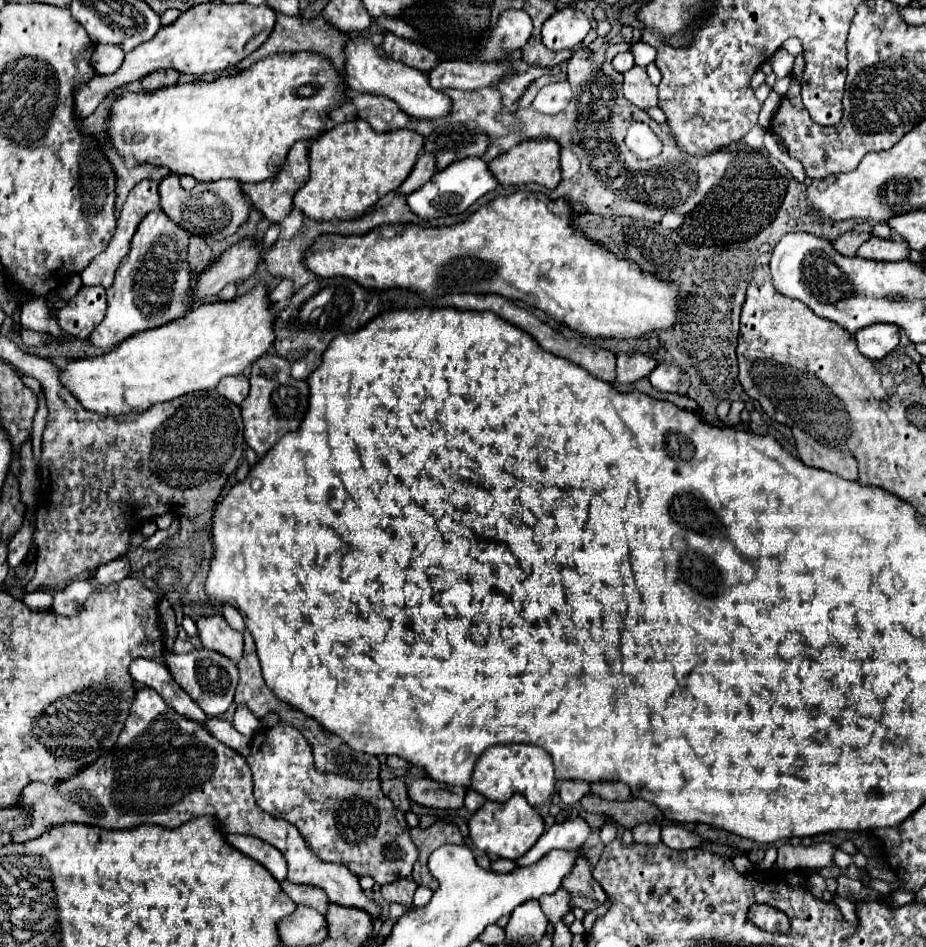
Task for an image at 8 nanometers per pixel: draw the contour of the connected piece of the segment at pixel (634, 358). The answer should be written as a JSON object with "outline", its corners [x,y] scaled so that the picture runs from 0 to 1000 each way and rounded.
{"outline":[[[671,373],[666,375],[666,402],[668,404],[686,404],[710,388],[710,381],[701,373]]]}

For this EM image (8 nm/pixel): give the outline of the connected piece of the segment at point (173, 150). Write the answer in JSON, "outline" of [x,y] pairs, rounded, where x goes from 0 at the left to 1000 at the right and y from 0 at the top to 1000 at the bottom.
{"outline":[[[325,56],[325,60],[286,60],[286,64],[278,64],[275,69],[271,69],[265,75],[258,75],[254,79],[234,81],[230,86],[208,86],[208,88],[200,88],[200,90],[191,88],[191,90],[176,92],[176,94],[170,94],[170,96],[163,96],[163,98],[135,96],[118,113],[118,126],[113,128],[113,140],[116,140],[120,153],[126,157],[126,162],[131,166],[144,164],[148,172],[161,172],[161,174],[167,174],[167,176],[180,176],[191,187],[204,185],[211,191],[219,191],[219,193],[221,191],[237,191],[237,189],[256,189],[260,193],[273,193],[273,191],[278,193],[278,191],[286,191],[288,187],[295,187],[303,178],[303,174],[306,174],[306,170],[310,166],[310,159],[314,157],[314,153],[319,149],[323,149],[323,147],[340,147],[351,136],[351,128],[355,128],[355,115],[360,111],[368,109],[370,94],[373,94],[370,79],[364,77],[362,73],[357,75],[355,69],[351,69],[351,64],[347,64],[347,60],[334,60],[334,56]]]}

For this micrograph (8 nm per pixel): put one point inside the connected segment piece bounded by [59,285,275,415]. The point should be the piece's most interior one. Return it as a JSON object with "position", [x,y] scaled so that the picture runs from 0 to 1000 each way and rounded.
{"position":[210,373]}

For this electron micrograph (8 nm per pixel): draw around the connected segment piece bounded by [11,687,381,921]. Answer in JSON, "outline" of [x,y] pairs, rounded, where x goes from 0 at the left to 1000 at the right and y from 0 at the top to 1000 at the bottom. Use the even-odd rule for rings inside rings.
{"outline":[[[148,728],[135,768],[118,795],[87,812],[87,816],[81,814],[79,818],[62,823],[57,829],[31,827],[23,835],[16,852],[31,856],[33,869],[23,878],[16,875],[12,888],[27,890],[70,869],[90,869],[109,875],[144,875],[161,869],[189,875],[211,863],[228,861],[234,865],[241,880],[273,882],[299,894],[312,911],[310,928],[314,932],[347,937],[357,954],[383,958],[398,964],[403,973],[409,970],[411,960],[392,943],[386,924],[377,922],[370,913],[347,911],[344,905],[338,905],[336,897],[332,897],[329,888],[325,888],[319,871],[297,865],[278,852],[267,804],[237,782],[234,789],[228,789],[226,782],[217,766],[178,744],[174,734],[165,728]],[[215,774],[219,774],[224,795],[208,795],[208,778]]]}

